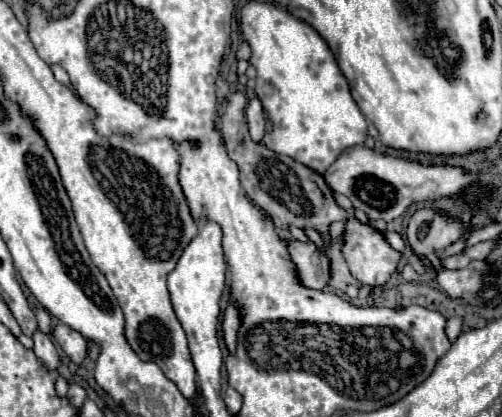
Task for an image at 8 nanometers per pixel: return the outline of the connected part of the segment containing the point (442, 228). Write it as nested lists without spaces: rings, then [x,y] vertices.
[[[418,210],[406,228],[408,244],[412,252],[422,258],[444,250],[452,242],[456,242],[462,234],[462,224],[458,220],[442,218],[434,210]]]

